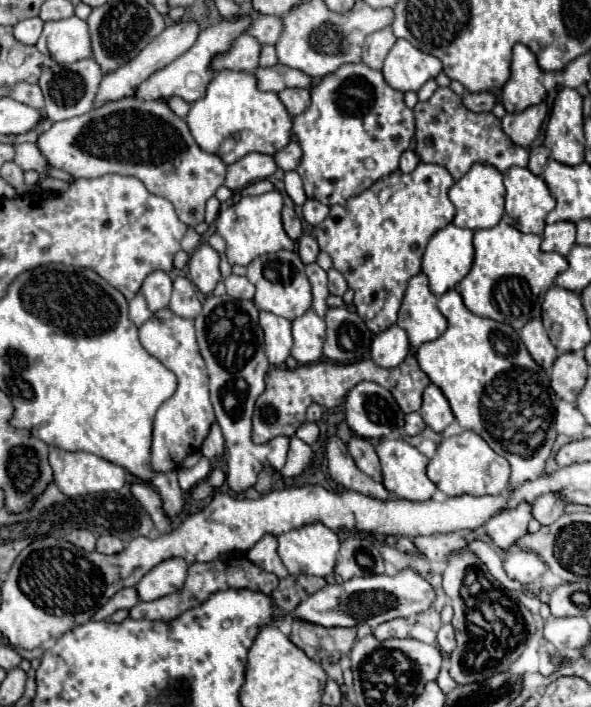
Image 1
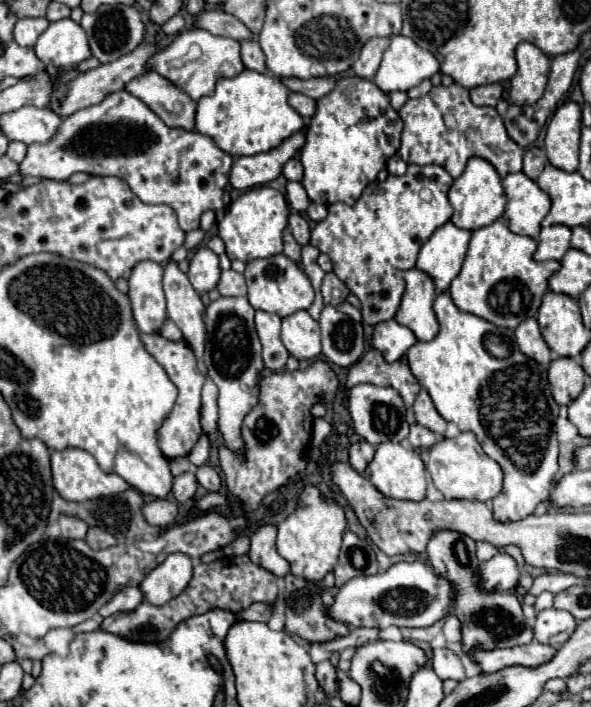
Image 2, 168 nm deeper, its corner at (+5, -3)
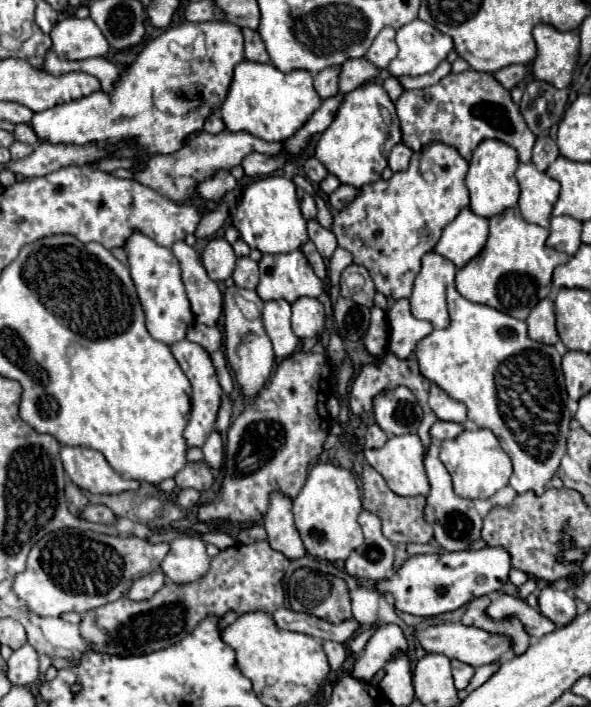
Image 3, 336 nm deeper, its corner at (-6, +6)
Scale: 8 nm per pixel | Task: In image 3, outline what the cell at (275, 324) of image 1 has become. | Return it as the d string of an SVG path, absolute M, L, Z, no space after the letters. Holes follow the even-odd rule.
M270 300L262 310L264 328L272 340L274 354L278 358L290 356L298 348L298 336L290 326L290 304L286 300Z

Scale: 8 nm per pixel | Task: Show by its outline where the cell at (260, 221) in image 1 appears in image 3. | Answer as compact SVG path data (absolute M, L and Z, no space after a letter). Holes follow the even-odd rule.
M264 176L260 180L254 180L248 188L244 188L234 216L234 226L238 228L240 238L250 248L260 250L262 254L292 252L308 242L306 220L300 212L296 186L284 176Z

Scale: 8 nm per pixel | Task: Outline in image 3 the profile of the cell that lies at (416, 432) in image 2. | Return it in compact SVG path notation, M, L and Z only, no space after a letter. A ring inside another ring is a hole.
M438 420L438 422L432 426L430 434L432 434L432 438L436 438L436 440L440 440L440 442L442 442L442 440L448 440L448 438L456 438L462 430L464 430L464 426L462 426L462 424Z

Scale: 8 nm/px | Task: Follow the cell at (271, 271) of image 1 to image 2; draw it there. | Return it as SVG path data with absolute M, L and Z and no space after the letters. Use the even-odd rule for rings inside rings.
M279 253L269 259L255 259L247 263L245 279L249 287L249 303L253 309L261 309L267 313L275 313L279 317L289 317L299 309L309 309L313 303L313 287L301 267L291 261L287 255Z

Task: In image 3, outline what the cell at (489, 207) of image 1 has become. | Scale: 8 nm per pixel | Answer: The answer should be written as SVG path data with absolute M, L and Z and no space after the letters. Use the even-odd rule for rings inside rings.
M482 140L478 144L466 174L466 188L470 192L472 212L484 218L492 218L506 208L514 208L518 204L518 182L514 178L518 164L518 152L510 144L500 140Z

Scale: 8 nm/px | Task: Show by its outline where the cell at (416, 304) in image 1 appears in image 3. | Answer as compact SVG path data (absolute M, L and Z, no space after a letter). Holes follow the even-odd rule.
M428 252L422 258L422 270L416 276L414 292L410 296L412 314L432 322L434 328L446 328L450 318L446 310L446 284L454 282L456 266L452 260Z

